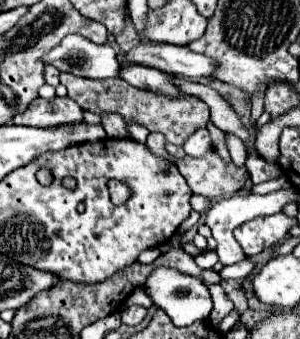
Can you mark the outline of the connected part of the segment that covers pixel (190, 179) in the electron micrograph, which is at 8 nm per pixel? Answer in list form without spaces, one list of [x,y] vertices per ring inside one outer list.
[[[209,150],[201,158],[176,158],[175,163],[193,194],[207,198],[231,196],[233,192],[241,190],[249,178],[245,166],[237,168],[233,162],[225,162],[215,150]]]

